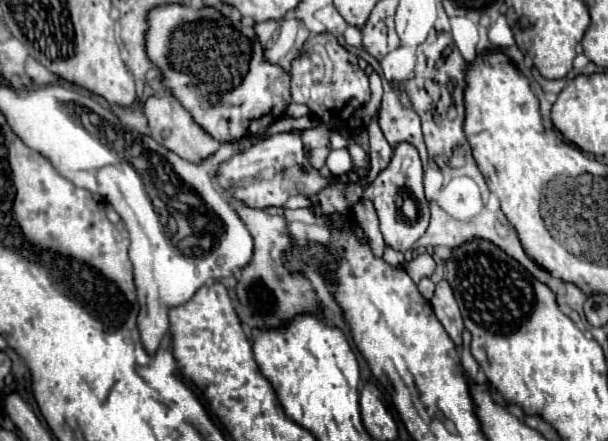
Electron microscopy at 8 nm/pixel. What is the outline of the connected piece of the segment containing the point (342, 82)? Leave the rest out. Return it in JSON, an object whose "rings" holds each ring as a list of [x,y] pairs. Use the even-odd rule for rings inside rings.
{"rings":[[[320,33],[312,37],[306,43],[308,51],[304,57],[294,59],[292,63],[292,101],[294,103],[306,103],[310,111],[322,121],[322,131],[320,125],[316,129],[308,129],[300,133],[302,141],[306,147],[310,147],[310,163],[326,171],[324,161],[330,153],[328,149],[328,135],[332,131],[338,131],[342,127],[338,125],[348,125],[348,119],[352,117],[354,109],[364,105],[370,99],[370,87],[368,87],[368,75],[358,67],[358,57],[350,51],[346,51],[342,45],[338,45],[338,39],[332,33]]]}

